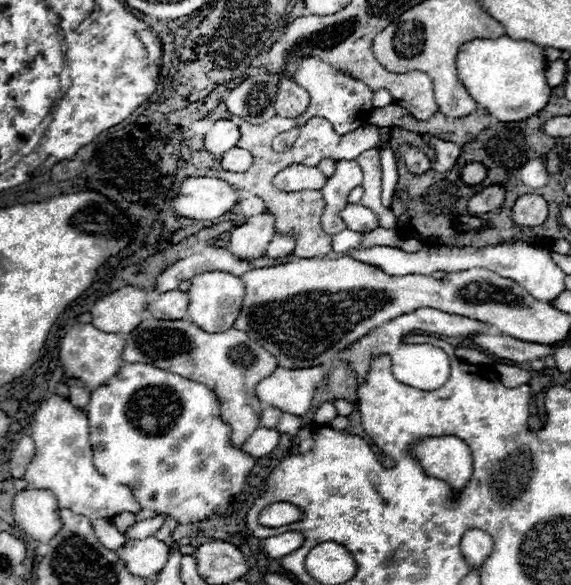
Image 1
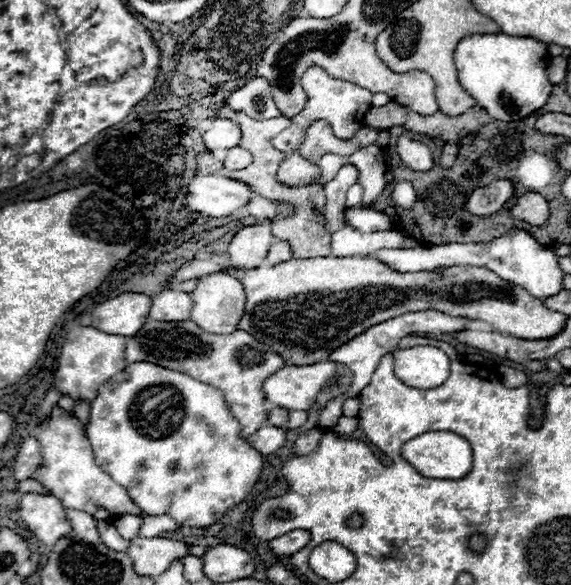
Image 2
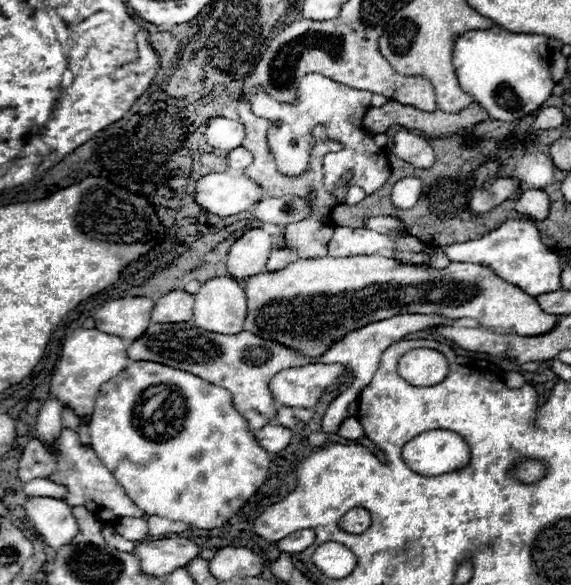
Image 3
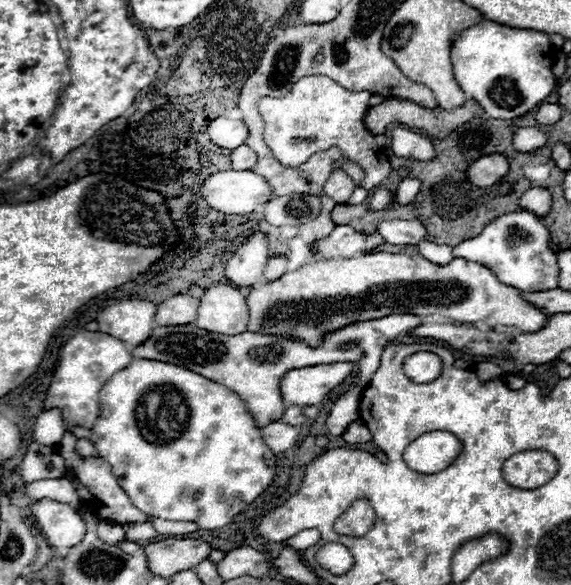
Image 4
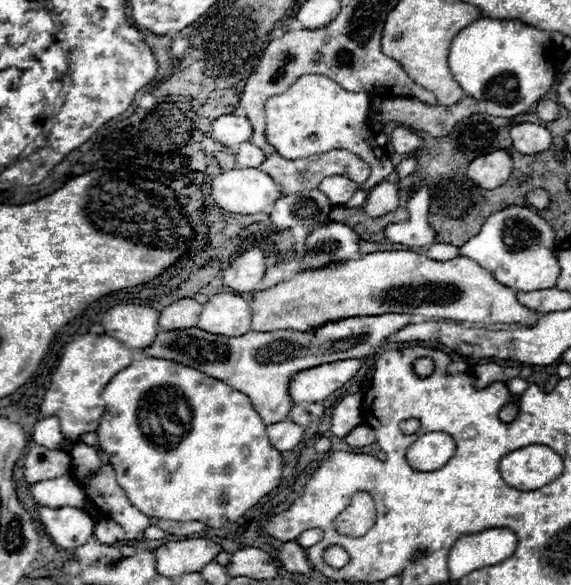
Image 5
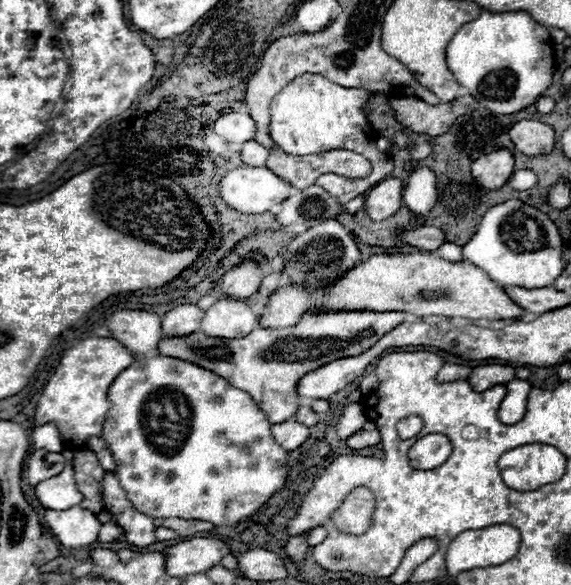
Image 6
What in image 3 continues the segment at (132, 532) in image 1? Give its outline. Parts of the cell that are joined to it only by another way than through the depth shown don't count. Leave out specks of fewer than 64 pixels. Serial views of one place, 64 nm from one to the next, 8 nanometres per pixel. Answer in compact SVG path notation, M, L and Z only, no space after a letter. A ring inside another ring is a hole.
M148 516L146 518L148 528L150 528L150 536L158 536L158 534L174 534L174 532L184 532L190 528L190 524L186 522L172 522L160 516Z

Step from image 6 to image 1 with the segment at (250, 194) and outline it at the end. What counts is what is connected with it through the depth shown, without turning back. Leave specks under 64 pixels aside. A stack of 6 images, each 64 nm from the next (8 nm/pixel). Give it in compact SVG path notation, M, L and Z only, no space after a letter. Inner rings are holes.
M196 176L184 180L180 194L174 200L174 210L178 216L212 220L228 214L240 200L242 194L228 182L214 176Z

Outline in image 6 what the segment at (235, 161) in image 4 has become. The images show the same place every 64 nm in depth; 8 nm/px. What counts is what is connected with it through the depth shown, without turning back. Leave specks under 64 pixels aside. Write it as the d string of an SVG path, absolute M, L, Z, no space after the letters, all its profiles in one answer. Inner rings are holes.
M248 140L244 146L242 146L242 160L252 166L252 164L266 164L268 156L270 156L270 150L266 146L262 146L260 142L256 140Z

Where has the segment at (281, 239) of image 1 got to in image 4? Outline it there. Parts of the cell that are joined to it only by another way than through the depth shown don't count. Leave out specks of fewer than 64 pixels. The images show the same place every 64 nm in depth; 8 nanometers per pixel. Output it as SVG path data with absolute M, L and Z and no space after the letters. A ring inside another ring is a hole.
M274 256L268 260L268 266L264 270L264 280L266 282L272 282L272 280L278 280L284 272L286 272L286 264L288 260L284 256Z

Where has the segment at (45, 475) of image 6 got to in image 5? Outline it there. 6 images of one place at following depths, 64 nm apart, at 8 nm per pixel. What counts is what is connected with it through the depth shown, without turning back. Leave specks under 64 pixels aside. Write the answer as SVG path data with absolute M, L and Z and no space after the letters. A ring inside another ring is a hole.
M32 446L24 458L24 480L28 484L58 478L68 470L70 470L70 456L64 454L62 450Z

